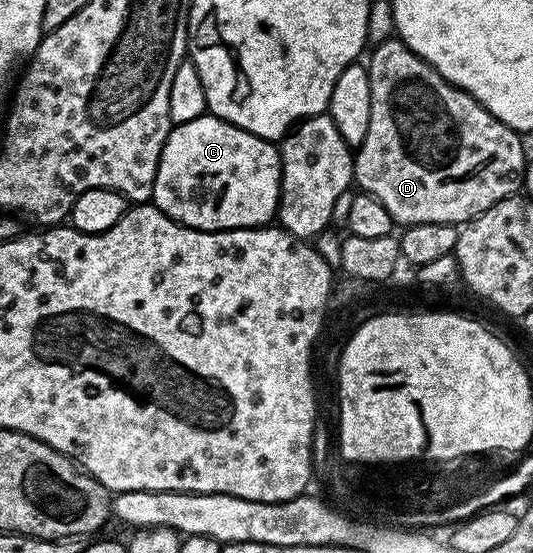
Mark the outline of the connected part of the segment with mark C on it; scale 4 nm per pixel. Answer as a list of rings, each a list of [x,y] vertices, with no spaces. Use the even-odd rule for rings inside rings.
[[[210,113],[202,114],[197,120],[180,122],[172,125],[163,145],[163,151],[159,157],[157,176],[151,193],[153,204],[161,213],[167,214],[174,222],[180,222],[183,226],[192,226],[194,230],[250,230],[252,228],[263,228],[267,222],[276,217],[279,208],[279,185],[281,184],[281,164],[279,163],[280,147],[274,141],[258,138],[256,134],[245,132],[225,120],[212,116]]]

